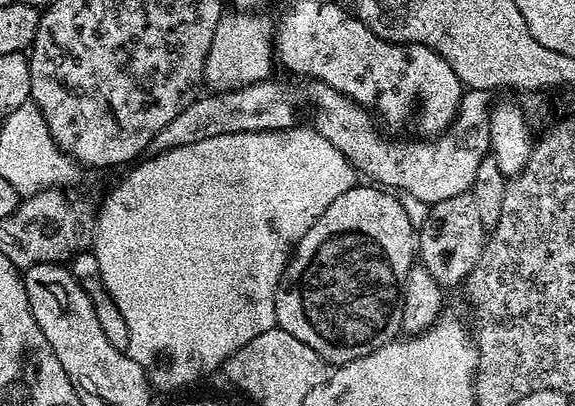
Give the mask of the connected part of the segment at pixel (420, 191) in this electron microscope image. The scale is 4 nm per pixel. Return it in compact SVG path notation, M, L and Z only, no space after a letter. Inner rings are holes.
M476 88L464 91L459 115L448 131L434 138L395 138L399 140L386 140L375 129L376 121L368 109L360 108L337 92L328 91L326 95L313 121L314 129L333 142L356 170L371 179L368 181L387 190L398 190L403 196L417 198L422 204L432 206L470 192L481 162L491 152L493 100L488 93Z

